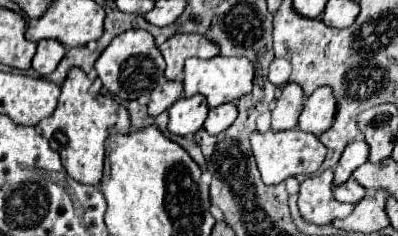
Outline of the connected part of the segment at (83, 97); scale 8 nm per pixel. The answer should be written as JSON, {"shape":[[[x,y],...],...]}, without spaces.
{"shape":[[[72,68],[66,82],[62,84],[62,94],[58,100],[58,108],[54,114],[38,124],[38,130],[44,138],[48,138],[50,146],[60,154],[62,164],[70,178],[98,186],[104,170],[104,144],[110,134],[128,134],[130,132],[130,116],[124,106],[120,106],[114,98],[104,94],[90,94],[88,76]]]}

